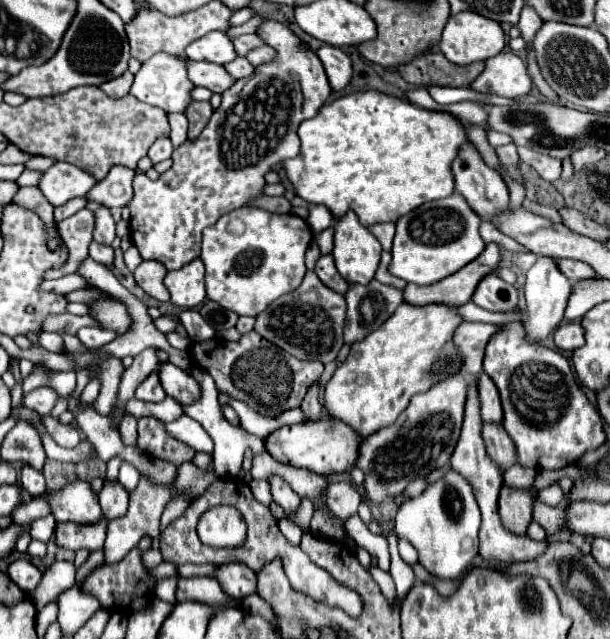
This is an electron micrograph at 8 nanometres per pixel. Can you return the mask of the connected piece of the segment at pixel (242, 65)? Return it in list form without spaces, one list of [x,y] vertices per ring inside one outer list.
[[[236,57],[234,61],[230,61],[228,65],[224,65],[224,69],[234,77],[234,79],[240,79],[240,77],[248,77],[254,73],[254,67],[248,63],[248,59],[244,57]]]

